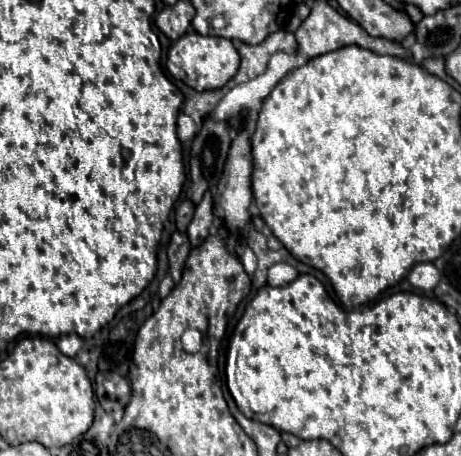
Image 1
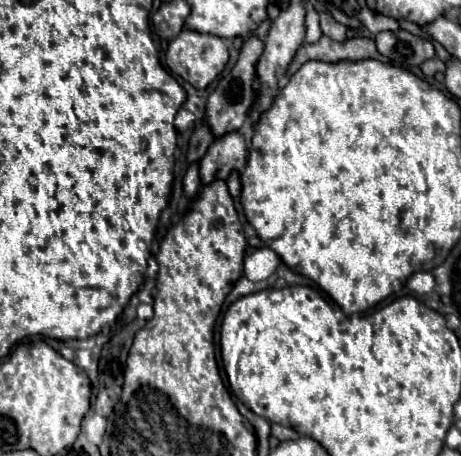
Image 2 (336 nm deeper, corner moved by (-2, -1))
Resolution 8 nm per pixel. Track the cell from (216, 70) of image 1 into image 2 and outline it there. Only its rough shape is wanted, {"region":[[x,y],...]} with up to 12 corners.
{"region":[[182,29],[166,65],[196,89],[228,63],[220,37]]}

